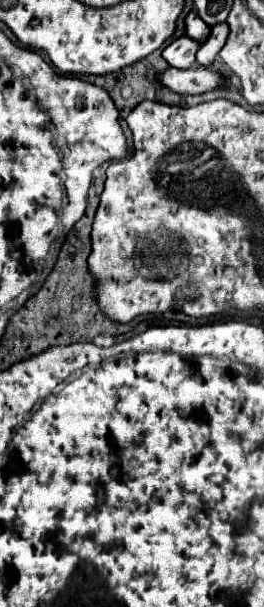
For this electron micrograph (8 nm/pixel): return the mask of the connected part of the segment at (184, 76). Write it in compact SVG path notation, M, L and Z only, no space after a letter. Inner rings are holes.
M193 66L189 70L179 68L167 68L157 74L157 82L177 94L203 94L207 90L213 90L221 84L221 74L211 72L203 66Z

